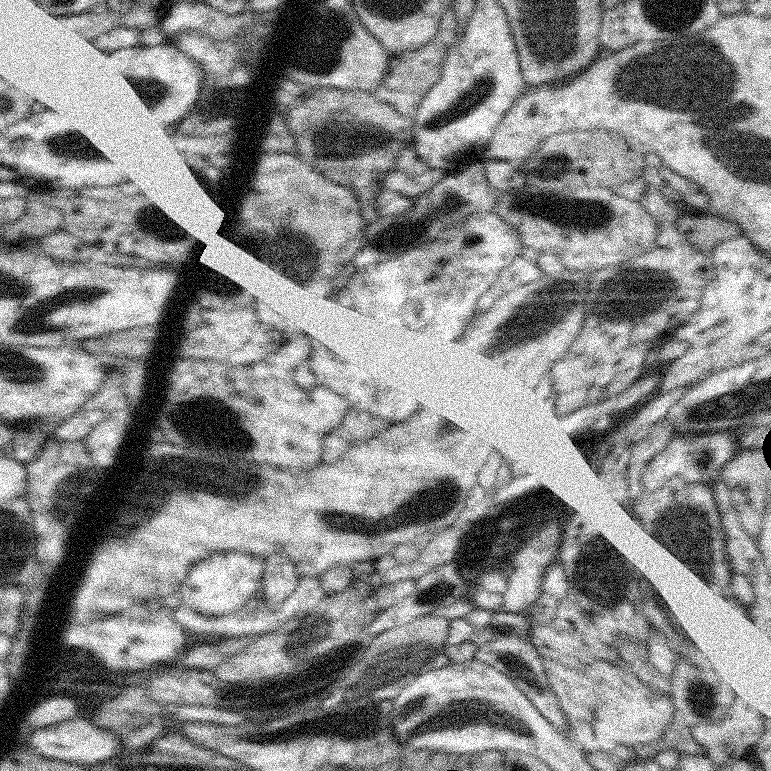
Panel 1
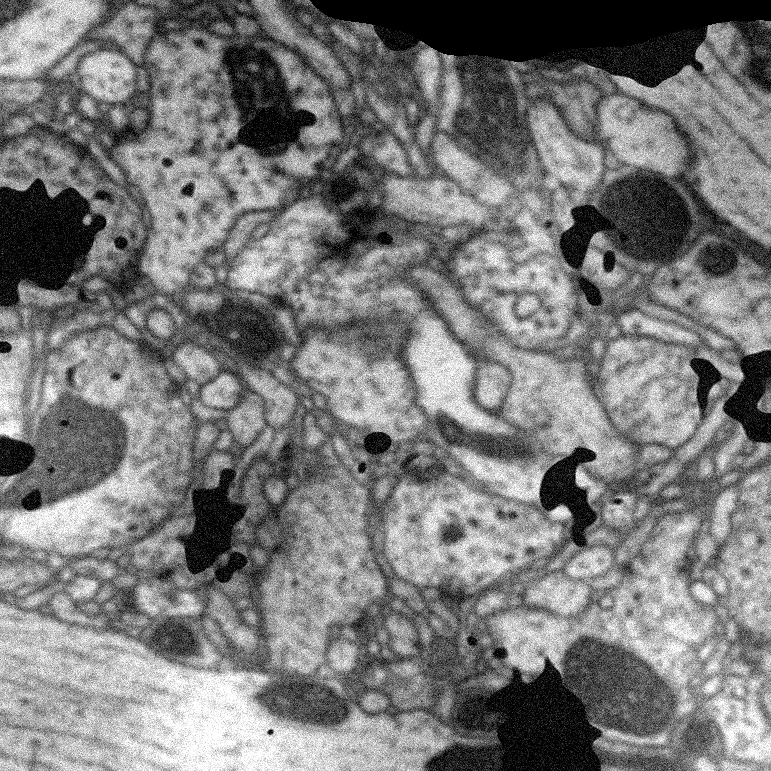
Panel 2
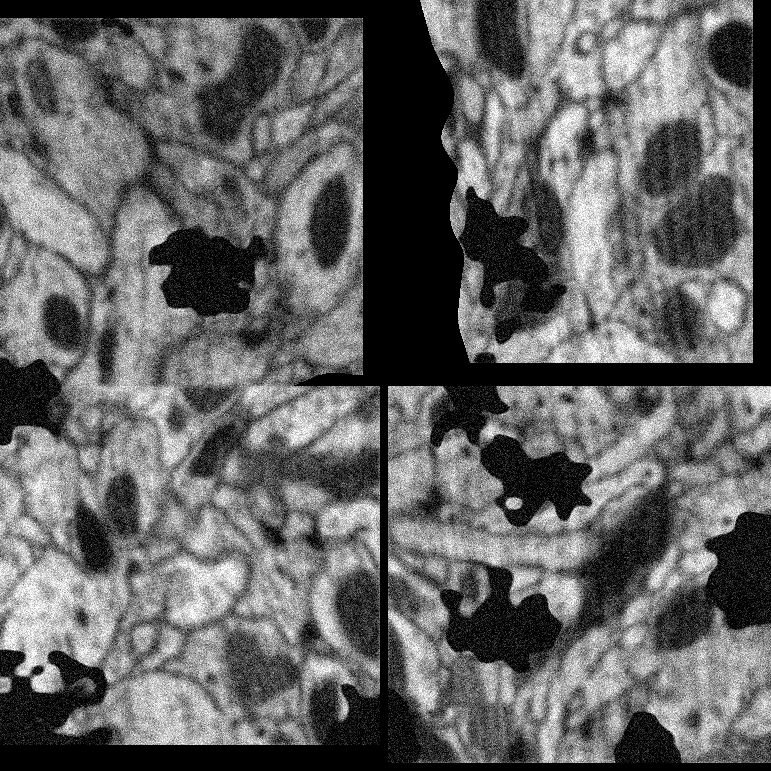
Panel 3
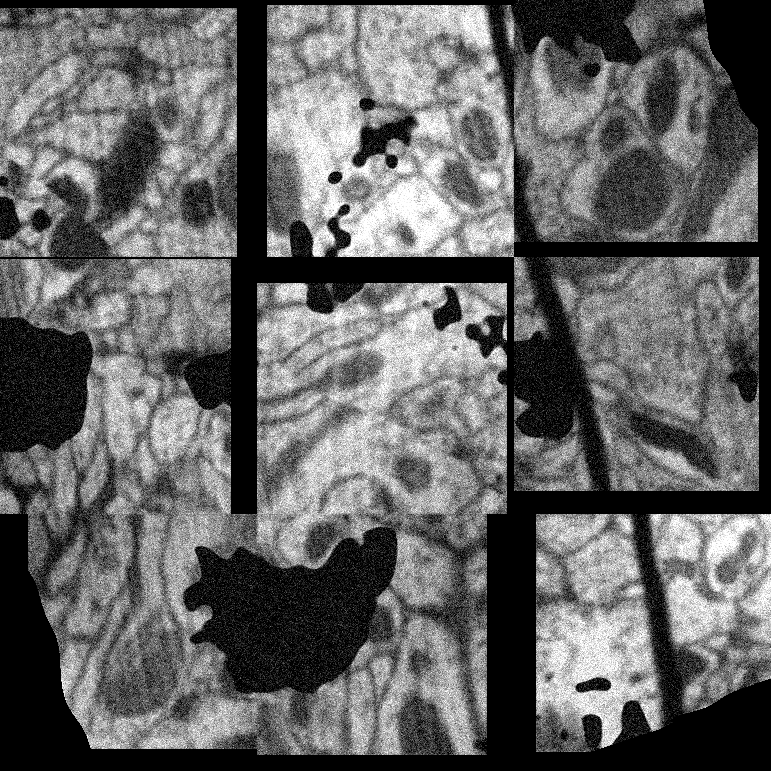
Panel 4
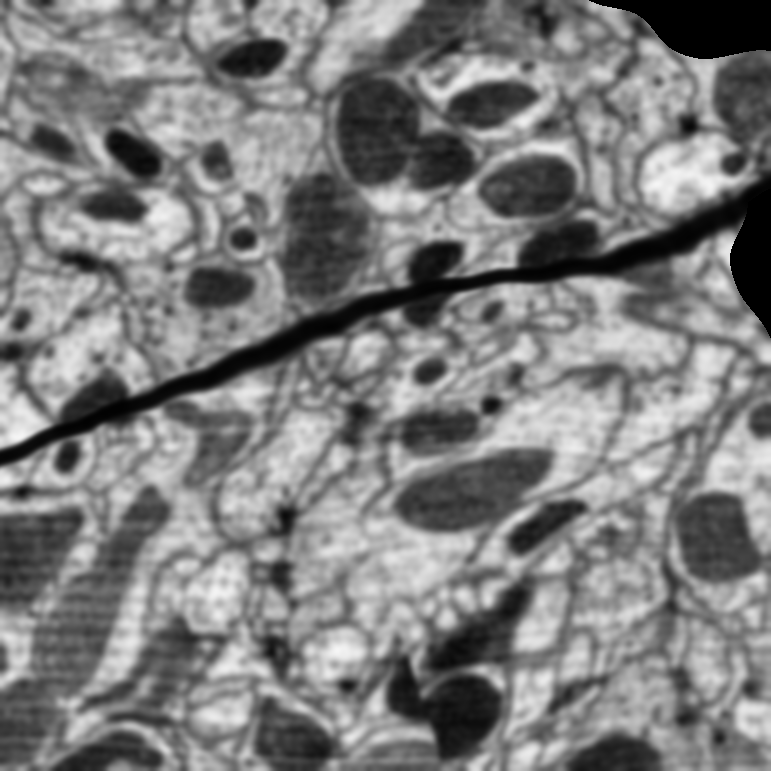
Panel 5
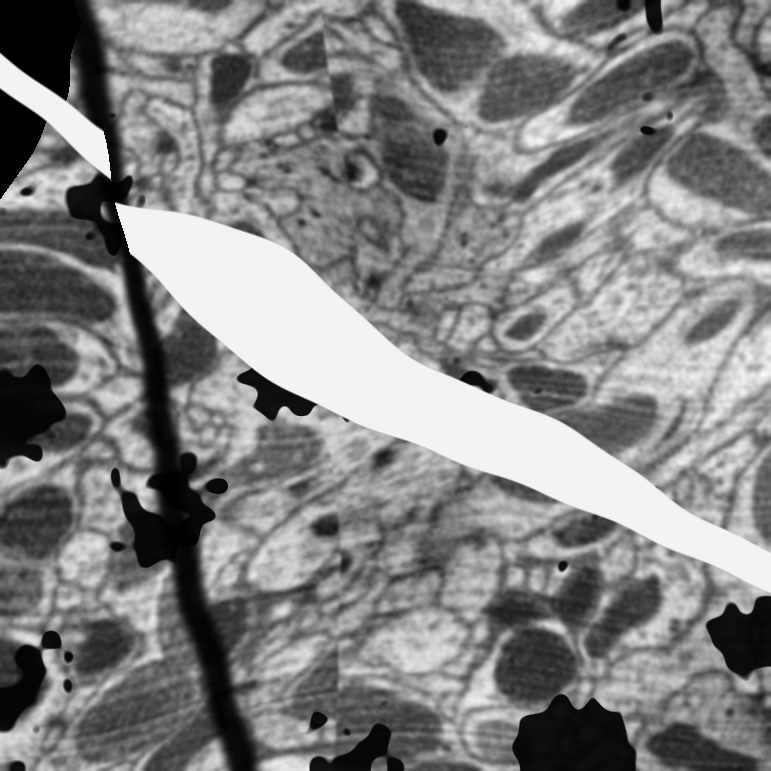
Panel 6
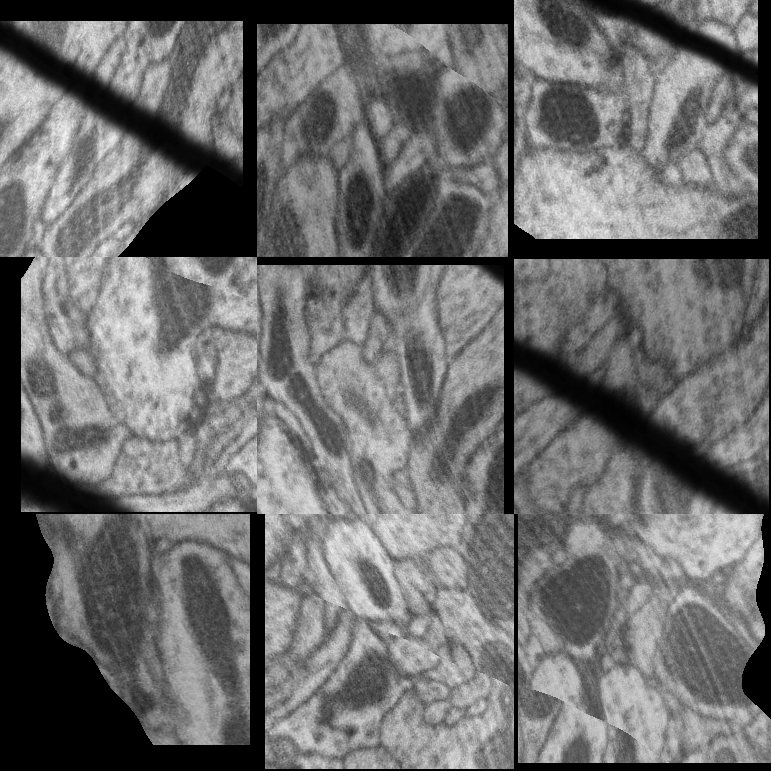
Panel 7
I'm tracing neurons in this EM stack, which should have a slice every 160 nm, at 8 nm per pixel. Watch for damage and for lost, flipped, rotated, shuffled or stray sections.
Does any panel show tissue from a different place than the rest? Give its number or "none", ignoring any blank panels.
2

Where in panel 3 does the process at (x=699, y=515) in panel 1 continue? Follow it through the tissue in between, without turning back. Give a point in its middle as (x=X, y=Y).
(x=558, y=401)

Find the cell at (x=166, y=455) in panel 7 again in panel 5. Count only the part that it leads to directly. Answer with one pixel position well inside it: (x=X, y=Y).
(x=18, y=208)

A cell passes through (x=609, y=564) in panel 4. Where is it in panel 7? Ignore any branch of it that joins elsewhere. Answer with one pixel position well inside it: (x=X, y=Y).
(x=242, y=355)

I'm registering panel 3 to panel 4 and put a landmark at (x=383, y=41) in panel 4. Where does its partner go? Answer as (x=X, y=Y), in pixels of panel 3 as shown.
(x=64, y=404)

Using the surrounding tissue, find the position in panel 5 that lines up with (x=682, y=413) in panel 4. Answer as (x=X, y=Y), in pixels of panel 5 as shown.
(x=117, y=93)

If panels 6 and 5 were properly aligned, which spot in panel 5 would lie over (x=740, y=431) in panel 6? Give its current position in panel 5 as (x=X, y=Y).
(x=659, y=475)

